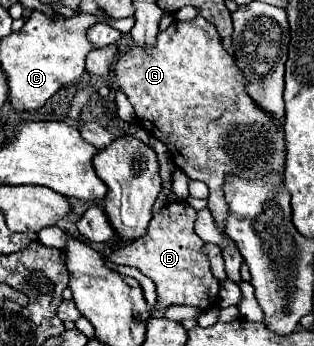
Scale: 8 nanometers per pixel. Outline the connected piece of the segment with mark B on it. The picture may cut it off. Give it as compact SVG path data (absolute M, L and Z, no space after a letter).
M169 202L157 212L147 228L145 240L135 240L131 244L115 250L109 260L115 264L125 264L137 268L141 274L149 276L157 286L157 306L151 310L153 318L163 316L163 310L173 304L187 304L197 308L211 308L217 304L219 280L211 274L209 260L203 254L203 240L193 232L195 210L185 202Z

